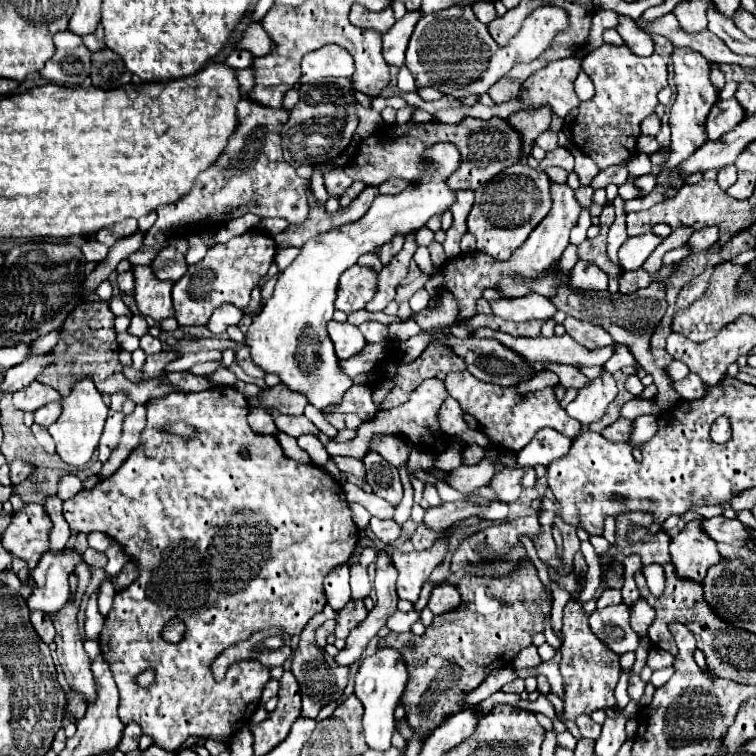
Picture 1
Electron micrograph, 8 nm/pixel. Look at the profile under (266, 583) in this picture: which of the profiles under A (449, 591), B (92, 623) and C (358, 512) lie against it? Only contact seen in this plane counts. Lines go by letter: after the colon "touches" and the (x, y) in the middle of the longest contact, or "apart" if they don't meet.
A: apart
B: touches (102, 628)
C: touches (351, 516)

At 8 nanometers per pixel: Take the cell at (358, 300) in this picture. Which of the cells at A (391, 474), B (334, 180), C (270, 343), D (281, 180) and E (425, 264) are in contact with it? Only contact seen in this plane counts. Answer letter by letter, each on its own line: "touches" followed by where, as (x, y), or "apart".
A: apart
B: apart
C: touches (338, 283)
D: apart
E: apart

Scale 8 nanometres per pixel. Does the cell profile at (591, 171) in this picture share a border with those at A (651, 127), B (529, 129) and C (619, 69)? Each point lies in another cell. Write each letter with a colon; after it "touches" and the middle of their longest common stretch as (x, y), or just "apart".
A: apart
B: apart
C: touches (589, 156)

